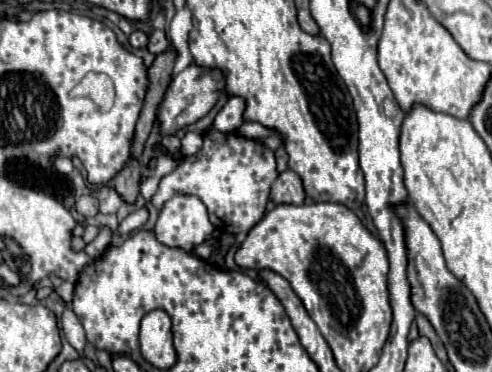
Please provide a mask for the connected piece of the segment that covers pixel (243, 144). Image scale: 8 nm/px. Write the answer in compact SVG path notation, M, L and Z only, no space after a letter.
M212 126L200 136L204 140L202 150L190 158L190 162L182 162L172 174L162 178L160 188L152 198L152 206L162 210L174 194L198 196L206 204L210 222L216 230L226 230L236 236L246 234L262 220L270 200L272 182L278 178L274 152L258 138L246 138L238 132L218 132Z

